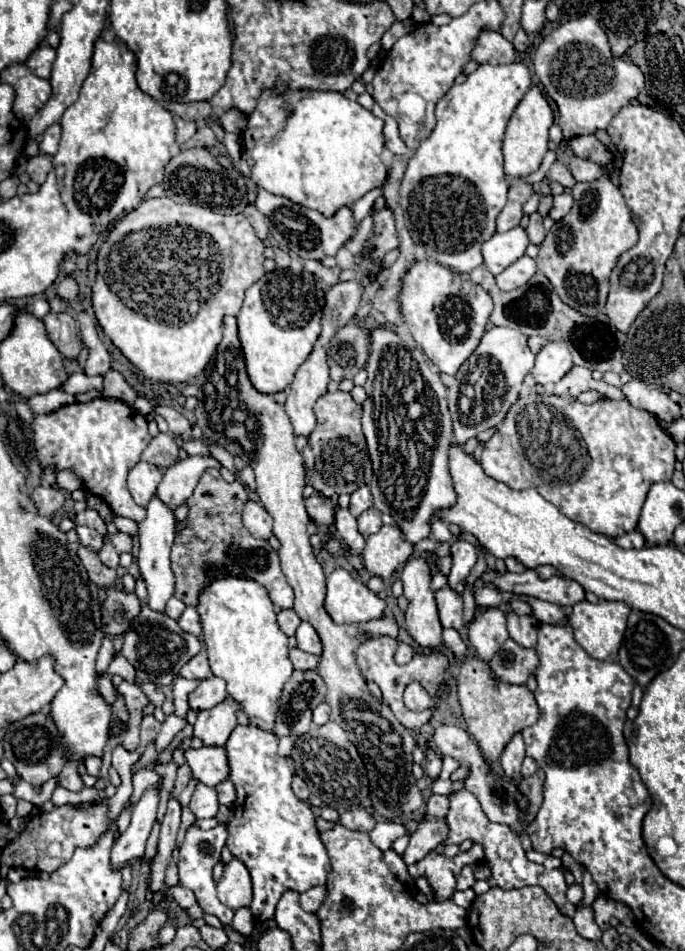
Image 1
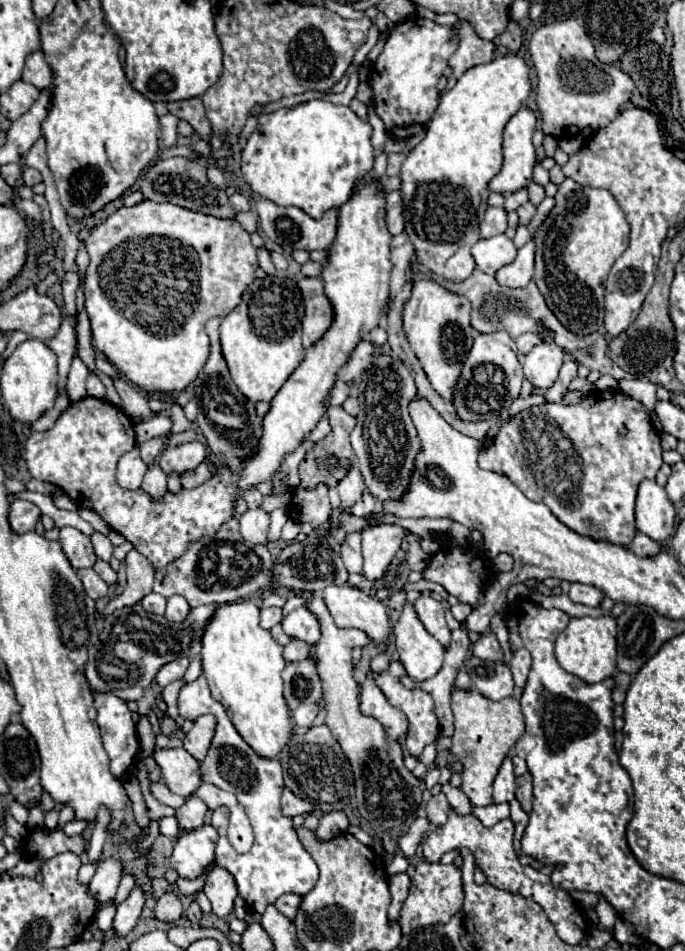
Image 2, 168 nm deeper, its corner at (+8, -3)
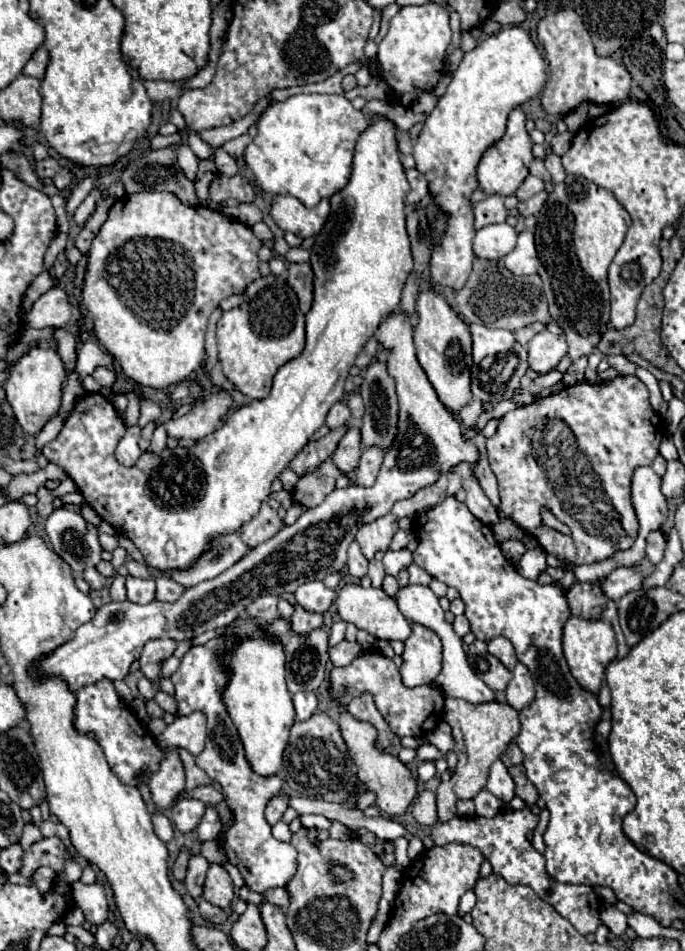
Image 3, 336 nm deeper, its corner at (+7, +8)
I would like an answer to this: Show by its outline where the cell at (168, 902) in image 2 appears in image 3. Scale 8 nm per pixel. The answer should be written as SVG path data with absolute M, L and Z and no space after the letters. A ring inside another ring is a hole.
M181 850L179 858L177 858L175 866L173 866L173 878L175 878L177 882L183 882L185 874L187 874L187 862L189 862L189 852L187 852L187 850Z

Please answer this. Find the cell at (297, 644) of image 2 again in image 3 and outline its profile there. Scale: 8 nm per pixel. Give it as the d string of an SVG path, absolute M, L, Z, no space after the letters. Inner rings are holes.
M297 606L295 614L289 620L289 624L291 624L291 632L295 636L305 636L307 632L311 632L311 630L315 630L323 624L323 616L315 614L315 612L307 612L307 610Z

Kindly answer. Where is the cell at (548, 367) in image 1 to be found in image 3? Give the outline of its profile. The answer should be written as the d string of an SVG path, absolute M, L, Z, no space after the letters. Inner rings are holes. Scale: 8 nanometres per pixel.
M543 330L533 336L529 342L529 366L537 374L547 374L553 368L557 368L559 360L567 354L567 342L565 336L551 334L549 330Z

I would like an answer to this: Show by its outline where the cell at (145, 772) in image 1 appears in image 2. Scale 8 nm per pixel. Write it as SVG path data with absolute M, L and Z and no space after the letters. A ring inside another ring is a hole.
M158 781L158 783L152 783L150 785L150 789L152 789L152 795L158 799L158 801L162 801L164 805L168 805L168 807L174 807L174 809L178 809L178 807L182 807L184 803L186 803L186 799L184 797L180 797L180 795L174 795L162 781Z

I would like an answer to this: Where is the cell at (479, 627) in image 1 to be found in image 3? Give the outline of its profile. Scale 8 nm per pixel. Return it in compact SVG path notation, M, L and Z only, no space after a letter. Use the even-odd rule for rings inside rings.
M495 636L495 640L487 642L487 650L489 654L493 654L495 658L499 658L509 670L513 670L513 666L517 664L517 656L515 650L511 646L511 642L505 636Z

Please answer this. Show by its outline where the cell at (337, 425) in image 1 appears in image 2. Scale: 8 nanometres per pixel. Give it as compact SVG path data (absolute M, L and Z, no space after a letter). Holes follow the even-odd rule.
M328 407L326 415L330 417L332 433L326 439L318 441L316 447L310 453L306 453L304 461L300 463L300 485L304 489L316 487L318 483L326 483L328 487L336 487L338 479L342 479L342 475L346 475L346 471L352 463L352 457L354 457L354 451L350 445L350 433L356 425L356 419L352 415L348 415L342 407Z

